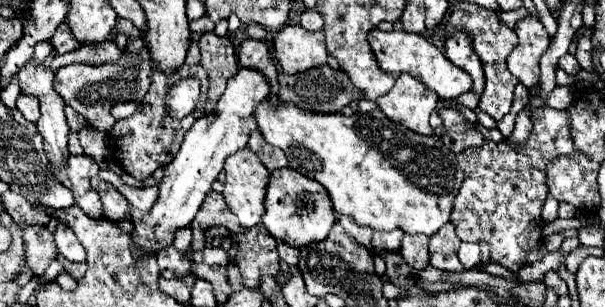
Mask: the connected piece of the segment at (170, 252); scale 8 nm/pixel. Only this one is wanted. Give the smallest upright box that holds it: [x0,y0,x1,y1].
[157,245,193,279]

